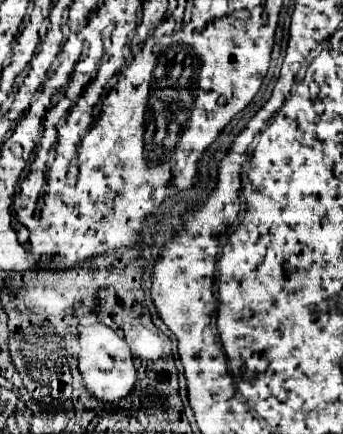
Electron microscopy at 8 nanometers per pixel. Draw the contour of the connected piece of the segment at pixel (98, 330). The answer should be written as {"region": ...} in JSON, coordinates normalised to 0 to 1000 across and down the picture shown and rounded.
{"region":[[[268,744],[268,749],[233,749],[233,813],[227,813],[227,846],[239,859],[239,873],[262,901],[268,915],[327,929],[344,919],[362,919],[391,882],[397,882],[397,850],[385,836],[385,813],[356,776],[344,776],[315,749],[303,744]]]}

